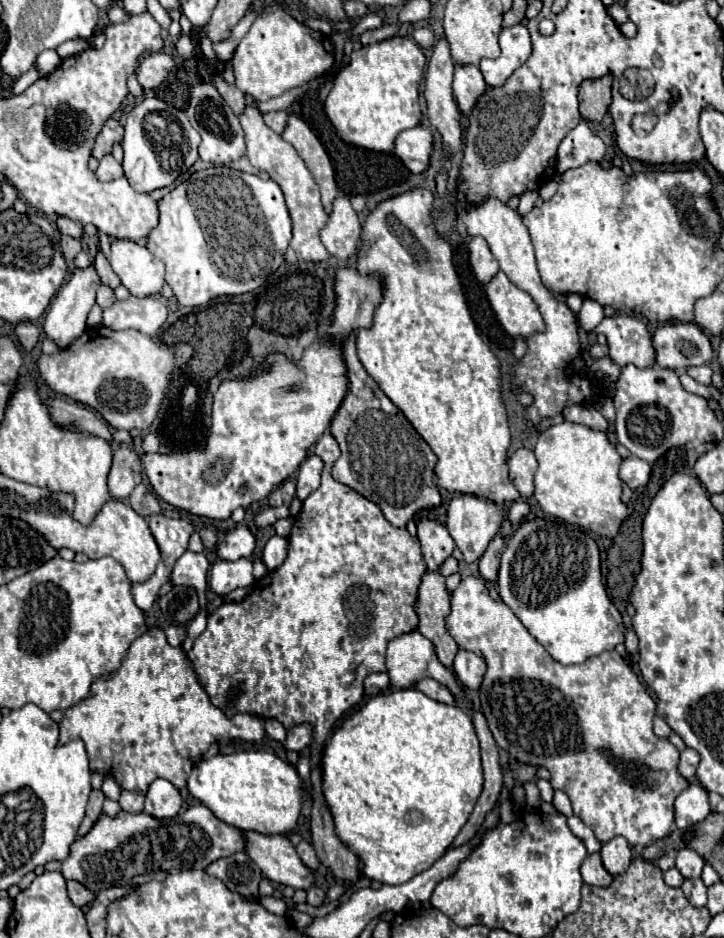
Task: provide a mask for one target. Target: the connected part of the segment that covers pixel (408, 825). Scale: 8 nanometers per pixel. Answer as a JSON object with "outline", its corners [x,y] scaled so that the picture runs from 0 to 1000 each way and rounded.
{"outline":[[[575,733],[544,736],[539,740],[522,740],[522,742],[511,744],[489,761],[483,761],[467,778],[461,778],[461,783],[456,785],[456,789],[450,791],[448,802],[445,802],[445,842],[448,842],[448,851],[456,859],[456,866],[461,870],[464,889],[470,891],[470,896],[475,896],[475,900],[481,900],[492,908],[492,913],[497,913],[503,917],[501,933],[508,938],[519,938],[528,942],[558,942],[569,934],[591,928],[619,906],[619,902],[624,900],[630,889],[646,876],[646,870],[652,868],[652,864],[657,859],[666,838],[669,838],[669,829],[666,829],[666,812],[663,812],[663,793],[660,793],[660,787],[655,780],[652,765],[638,755],[602,748],[602,746],[586,742]]]}

